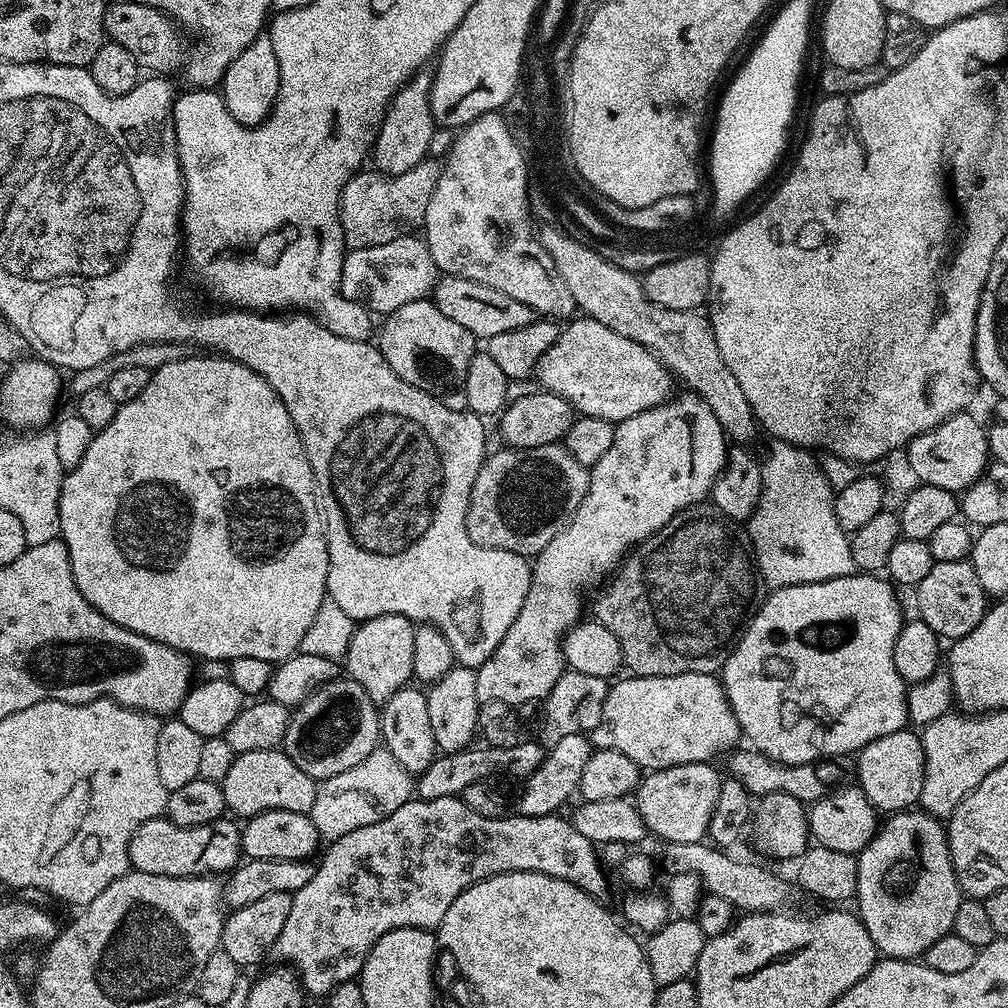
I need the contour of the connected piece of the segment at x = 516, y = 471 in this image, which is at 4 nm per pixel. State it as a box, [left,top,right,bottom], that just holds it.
[466,442,589,558]

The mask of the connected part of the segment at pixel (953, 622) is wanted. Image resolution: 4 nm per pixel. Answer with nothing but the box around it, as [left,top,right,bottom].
[914,559,990,642]

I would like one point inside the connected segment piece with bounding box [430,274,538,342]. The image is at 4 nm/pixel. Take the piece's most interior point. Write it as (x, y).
(484, 311)

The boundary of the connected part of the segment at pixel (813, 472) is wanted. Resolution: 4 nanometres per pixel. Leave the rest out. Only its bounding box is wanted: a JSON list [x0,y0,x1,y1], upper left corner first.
[746,438,857,590]

